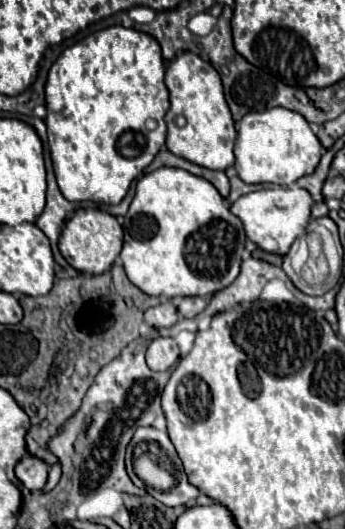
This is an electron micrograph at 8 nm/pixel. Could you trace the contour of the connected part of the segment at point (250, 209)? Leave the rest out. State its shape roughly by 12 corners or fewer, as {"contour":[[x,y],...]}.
{"contour":[[307,189],[239,197],[231,213],[263,251],[285,255],[305,231]]}

